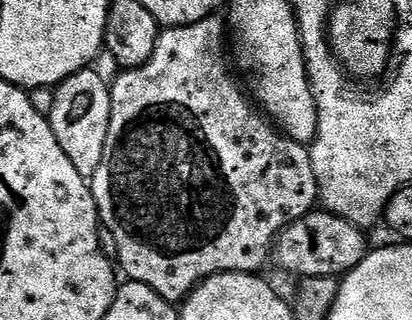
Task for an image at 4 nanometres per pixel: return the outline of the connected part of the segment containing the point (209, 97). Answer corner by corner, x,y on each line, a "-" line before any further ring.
220,16
203,18
189,26
161,29
152,59
144,66
119,73
110,86
112,107
110,132
106,132
106,152
102,152
102,164
98,164
98,172
94,172
90,179
100,221
103,226
110,228
110,232
114,232
114,241
118,243
119,269
124,269
131,281
146,284
146,288
158,292
158,296
173,304
183,303
195,286
199,286
207,278
213,278
215,274
255,274
263,271
263,266
273,257
276,240
281,232
294,220
312,213
318,202
309,147
303,142
285,138
271,121
261,117
249,95
242,89
230,62
228,67
228,62
224,59
224,46
226,50
226,22

